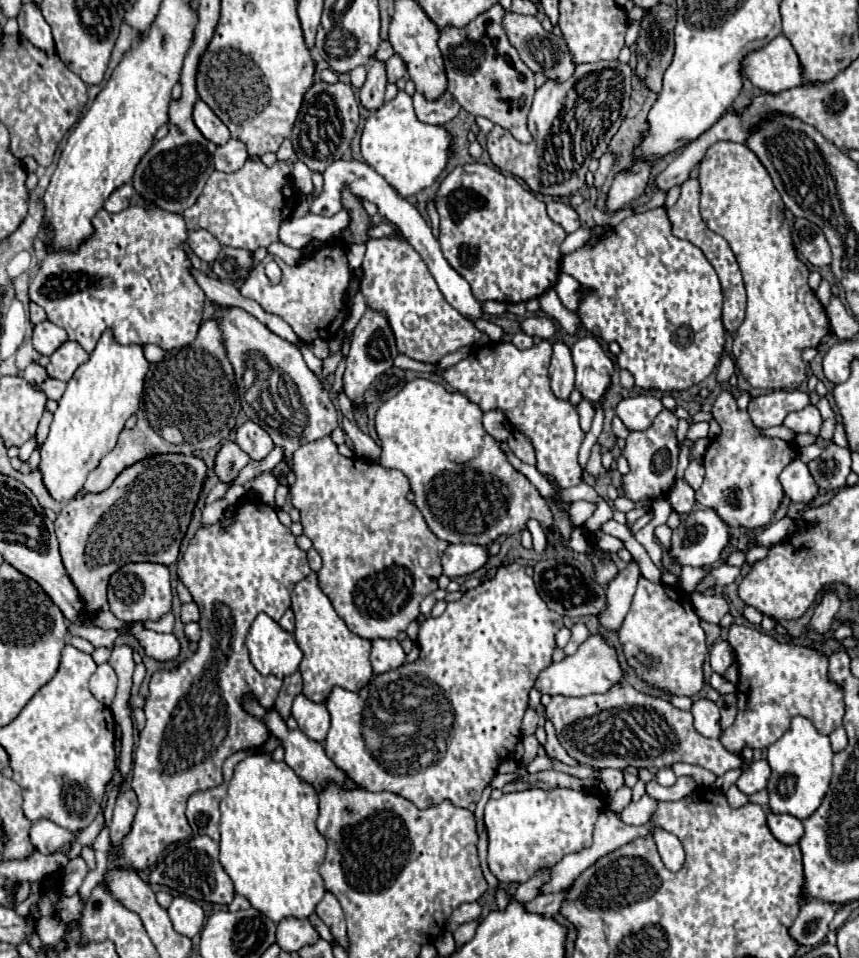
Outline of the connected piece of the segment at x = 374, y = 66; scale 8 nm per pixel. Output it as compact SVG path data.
M380 60L372 62L368 68L368 78L360 88L360 104L368 110L378 110L384 104L386 90L386 70Z

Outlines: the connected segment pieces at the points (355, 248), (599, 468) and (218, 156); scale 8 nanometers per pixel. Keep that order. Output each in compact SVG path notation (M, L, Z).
M350 244L350 246L346 248L346 256L348 256L348 266L350 266L350 270L360 268L362 258L364 258L364 250L366 250L364 244Z
M594 444L594 448L592 448L592 456L590 456L590 460L588 460L586 472L588 472L590 476L596 476L596 478L600 478L600 476L606 474L606 468L604 468L602 462L600 462L600 446L598 446L598 444Z
M230 138L226 144L218 146L216 154L214 154L214 160L216 160L216 170L222 170L222 172L236 172L244 166L248 158L248 152L246 152L246 144L236 140L236 138Z

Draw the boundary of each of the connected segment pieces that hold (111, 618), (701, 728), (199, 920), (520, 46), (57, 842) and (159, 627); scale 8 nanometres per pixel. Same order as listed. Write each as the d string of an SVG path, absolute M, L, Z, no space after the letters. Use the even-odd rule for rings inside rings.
M98 612L98 614L94 616L92 624L100 626L100 628L122 628L126 622L118 620L118 618L116 618L112 612Z
M696 698L692 708L690 708L692 716L694 716L694 728L702 734L702 736L720 736L720 712L718 706L708 700L708 698Z
M176 896L172 906L168 908L168 914L170 914L170 920L174 924L174 930L182 936L196 936L204 924L204 912L202 908L188 900L188 898L182 898L182 896Z
M506 10L504 18L502 18L502 28L506 30L506 36L508 36L510 44L518 50L522 62L530 70L542 72L546 78L554 78L554 80L566 80L566 78L572 76L574 64L570 60L570 52L568 52L568 46L566 46L564 38L546 32L540 26L536 16L522 16L522 14L514 14L514 12Z
M46 818L36 820L30 830L30 840L42 854L56 852L62 844L74 840L76 836L78 836L78 832L68 832L66 828L60 828L58 824L54 824Z
M168 612L158 622L140 622L140 624L146 626L148 630L154 630L154 632L172 632L172 628L174 628L174 616L172 616L172 612Z

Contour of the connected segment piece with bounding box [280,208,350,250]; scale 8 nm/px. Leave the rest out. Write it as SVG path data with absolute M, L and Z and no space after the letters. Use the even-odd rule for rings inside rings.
M340 210L338 214L324 218L316 214L308 214L300 220L286 220L280 226L280 242L292 248L304 248L310 240L330 242L342 234L344 228L350 226L348 210Z

